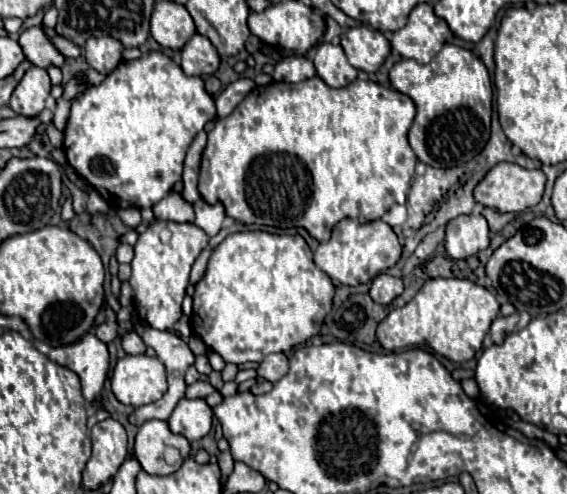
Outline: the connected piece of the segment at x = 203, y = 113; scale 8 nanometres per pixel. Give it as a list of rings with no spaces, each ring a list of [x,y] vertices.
[[[150,52],[148,56],[144,58],[138,58],[138,60],[130,60],[130,62],[122,62],[112,74],[106,76],[106,80],[100,84],[100,86],[90,86],[84,96],[80,96],[78,100],[72,102],[72,110],[70,110],[70,118],[68,118],[68,124],[66,124],[66,130],[64,130],[64,152],[66,152],[66,158],[68,158],[68,164],[76,170],[78,176],[82,176],[90,186],[94,186],[100,196],[112,206],[112,208],[152,208],[156,202],[160,202],[170,190],[172,186],[182,178],[182,168],[184,168],[184,158],[186,158],[186,150],[188,146],[192,144],[194,136],[204,128],[204,124],[208,120],[212,120],[216,116],[216,106],[214,106],[214,100],[212,96],[206,92],[204,88],[204,82],[200,76],[186,76],[182,72],[182,68],[172,60],[168,58],[166,54],[162,52]]]

